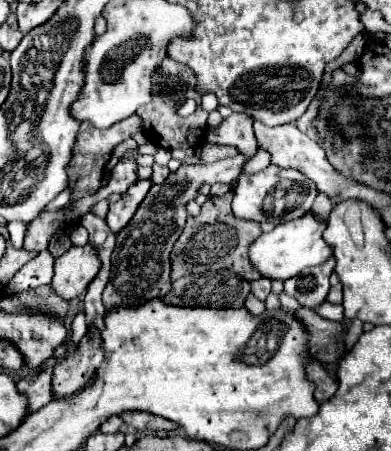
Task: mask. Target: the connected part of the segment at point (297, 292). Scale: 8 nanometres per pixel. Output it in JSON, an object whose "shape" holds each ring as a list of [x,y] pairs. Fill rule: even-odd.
{"shape":[[[330,256],[324,264],[306,268],[298,276],[284,282],[286,294],[294,296],[302,306],[314,308],[326,300],[326,294],[330,290],[330,274],[334,272],[336,260]]]}

